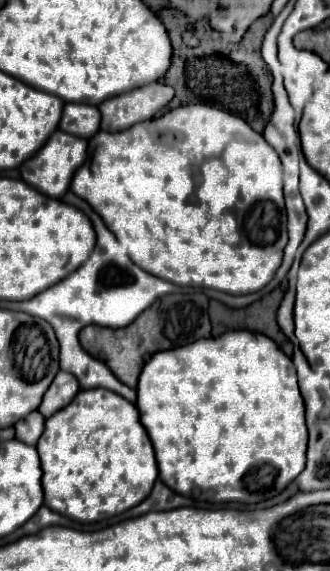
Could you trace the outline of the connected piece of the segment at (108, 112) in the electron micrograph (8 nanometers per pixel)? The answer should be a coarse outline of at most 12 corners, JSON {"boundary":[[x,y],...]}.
{"boundary":[[150,83],[98,109],[102,131],[124,131],[152,119],[174,97]]}

